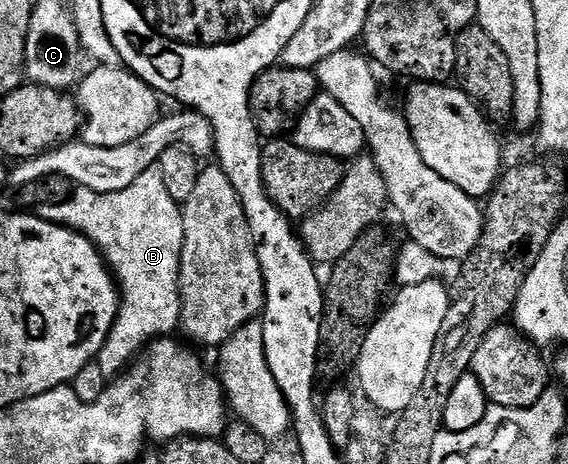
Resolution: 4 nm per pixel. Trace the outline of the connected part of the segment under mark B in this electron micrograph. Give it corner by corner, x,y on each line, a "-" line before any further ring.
159,167
146,170
134,183
126,186
126,190
92,192
89,188
76,188
73,193
69,200
61,204
42,205
38,208
38,215
43,220
64,224
67,228
81,232
90,243
95,244
118,285
120,309
106,342
95,358
95,362
102,368
102,374
115,378
153,340
171,337
175,333
172,331
180,328
180,250
184,241
184,213
178,201
170,198

